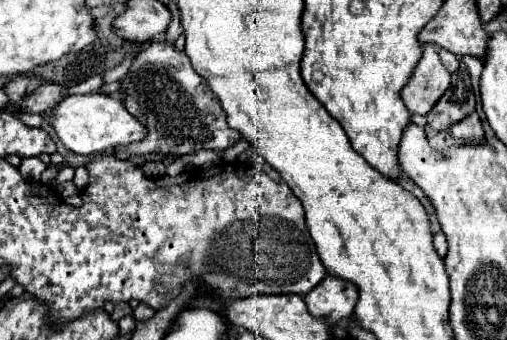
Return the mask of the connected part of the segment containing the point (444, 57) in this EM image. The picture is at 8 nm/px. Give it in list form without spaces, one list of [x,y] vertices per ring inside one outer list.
[[[439,50],[439,56],[441,56],[441,62],[445,64],[445,68],[449,72],[457,72],[459,70],[459,58],[447,50]]]

